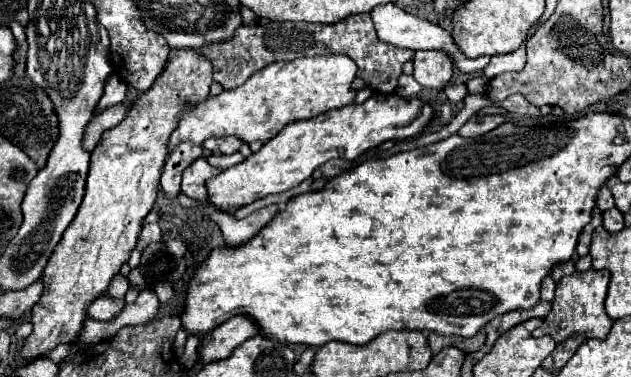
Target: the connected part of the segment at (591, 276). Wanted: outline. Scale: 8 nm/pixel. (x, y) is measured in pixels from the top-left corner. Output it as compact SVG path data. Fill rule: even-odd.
M586 270L586 272L574 272L570 276L564 276L556 284L552 310L546 314L542 326L532 332L532 336L538 338L550 334L556 342L562 342L574 334L584 334L586 338L604 338L612 326L612 318L608 318L604 310L608 282L610 282L608 270Z

